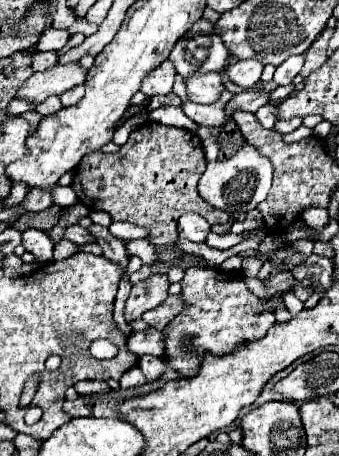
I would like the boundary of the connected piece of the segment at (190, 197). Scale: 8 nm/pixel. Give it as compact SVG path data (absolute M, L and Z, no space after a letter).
M146 120L134 130L128 142L116 154L92 152L74 172L72 188L78 200L90 210L104 210L112 220L126 220L148 230L148 242L156 248L156 256L162 264L174 262L182 256L174 248L178 240L177 220L184 212L196 212L204 216L212 226L226 224L230 214L216 210L200 200L196 184L206 168L202 142L190 130L164 126Z

